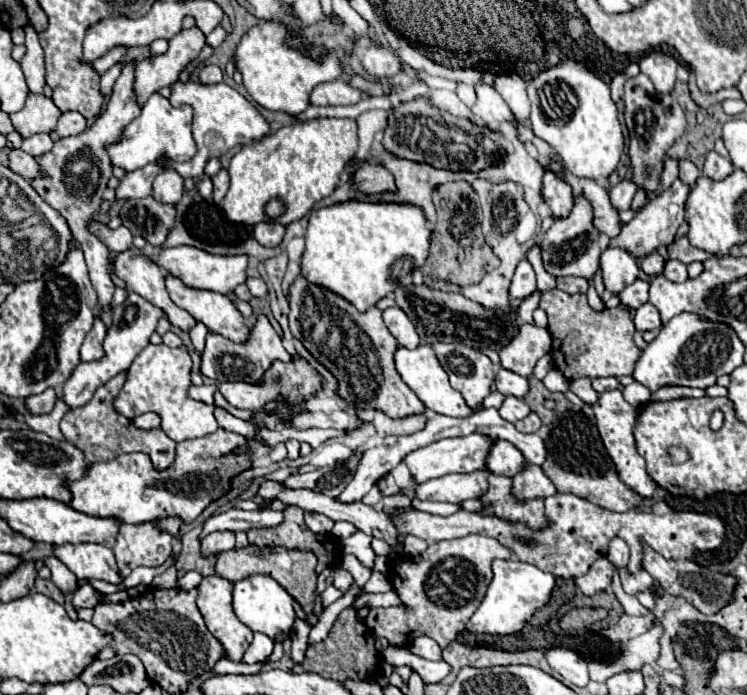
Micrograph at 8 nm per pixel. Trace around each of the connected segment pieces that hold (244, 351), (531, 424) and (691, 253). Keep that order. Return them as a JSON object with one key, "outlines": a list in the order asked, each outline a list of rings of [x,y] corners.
{"outlines":[[[[259,316],[251,338],[245,344],[235,344],[219,334],[207,334],[205,352],[201,356],[201,374],[205,374],[211,380],[217,382],[247,382],[247,384],[259,384],[263,382],[263,374],[271,368],[275,360],[291,362],[289,352],[283,348],[283,342],[279,334],[273,330],[269,320],[265,316]]],[[[531,412],[527,418],[519,420],[519,422],[515,424],[515,428],[517,428],[519,432],[523,432],[523,434],[531,434],[531,432],[537,432],[537,430],[541,428],[541,420],[539,420],[537,414]]],[[[683,236],[669,246],[669,258],[675,258],[675,260],[681,260],[683,264],[689,264],[689,262],[695,262],[695,260],[703,262],[703,260],[709,258],[709,254],[699,250],[699,248],[693,248],[689,244],[689,240]]]]}

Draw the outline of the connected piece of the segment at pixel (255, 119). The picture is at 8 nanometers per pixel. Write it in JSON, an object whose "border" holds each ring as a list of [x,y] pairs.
{"border":[[[175,82],[173,94],[169,100],[173,106],[187,104],[195,110],[193,138],[197,142],[197,154],[187,162],[167,162],[167,166],[175,170],[179,176],[183,176],[185,180],[203,176],[205,162],[211,156],[221,156],[235,146],[251,146],[269,136],[269,122],[261,116],[261,112],[245,96],[241,96],[235,88],[227,86],[225,82],[213,84],[213,86],[205,86],[199,82],[187,82],[187,84]]]}

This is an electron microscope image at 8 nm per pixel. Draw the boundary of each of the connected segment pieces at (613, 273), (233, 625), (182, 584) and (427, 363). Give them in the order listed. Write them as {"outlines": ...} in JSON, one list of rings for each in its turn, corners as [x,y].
{"outlines":[[[[607,248],[601,254],[601,270],[605,288],[613,294],[619,294],[625,286],[637,280],[639,268],[631,254],[621,248]]],[[[207,576],[197,586],[197,606],[205,618],[209,632],[223,644],[227,658],[241,660],[253,640],[253,632],[237,620],[231,600],[231,582],[219,576]]],[[[187,572],[183,578],[179,578],[177,580],[177,586],[179,588],[183,588],[183,590],[191,590],[191,588],[195,588],[197,584],[199,584],[199,580],[201,580],[203,576],[201,574],[197,574],[197,572]]],[[[417,346],[415,350],[399,348],[395,354],[395,364],[397,364],[397,372],[401,374],[403,382],[417,394],[417,398],[429,410],[433,410],[437,414],[453,416],[453,418],[467,418],[467,416],[475,414],[475,410],[471,406],[467,406],[465,398],[449,384],[449,378],[445,374],[445,370],[441,368],[439,360],[435,358],[435,352],[431,346]]]]}

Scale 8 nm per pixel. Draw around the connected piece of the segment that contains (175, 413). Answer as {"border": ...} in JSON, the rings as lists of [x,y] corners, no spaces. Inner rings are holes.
{"border":[[[147,344],[127,370],[127,378],[117,398],[113,400],[115,412],[125,418],[137,418],[145,412],[155,412],[161,418],[161,430],[173,440],[183,442],[191,438],[203,438],[215,432],[219,426],[213,418],[214,405],[189,400],[187,390],[191,386],[191,356],[185,346],[169,348],[165,344]]]}

